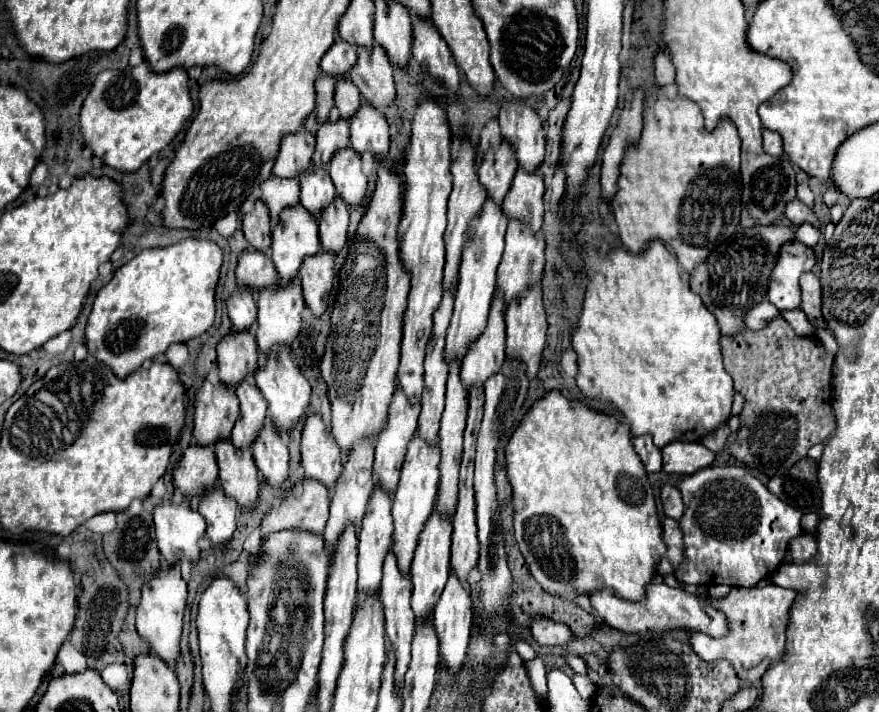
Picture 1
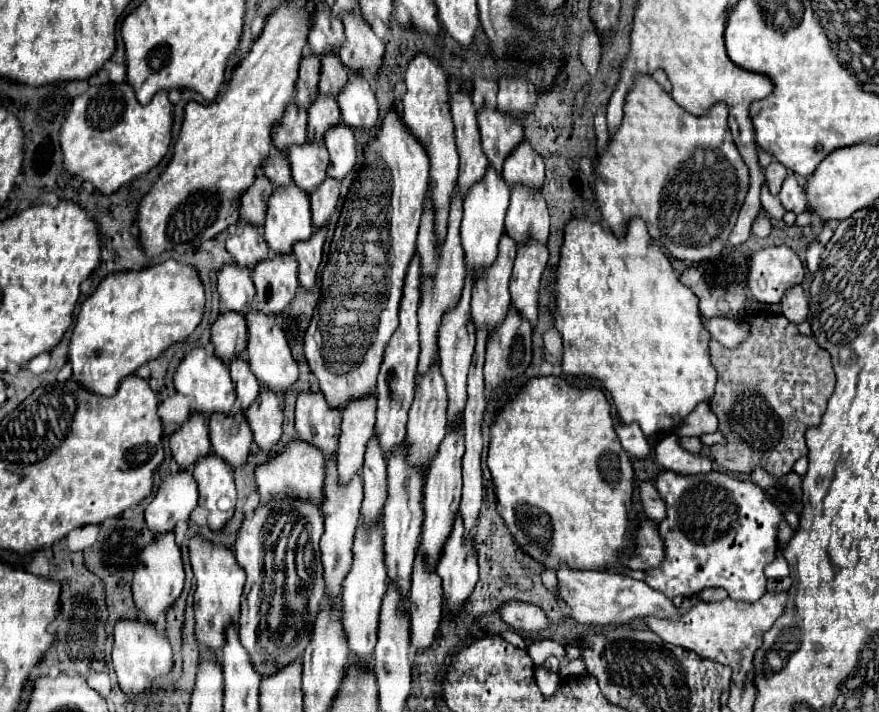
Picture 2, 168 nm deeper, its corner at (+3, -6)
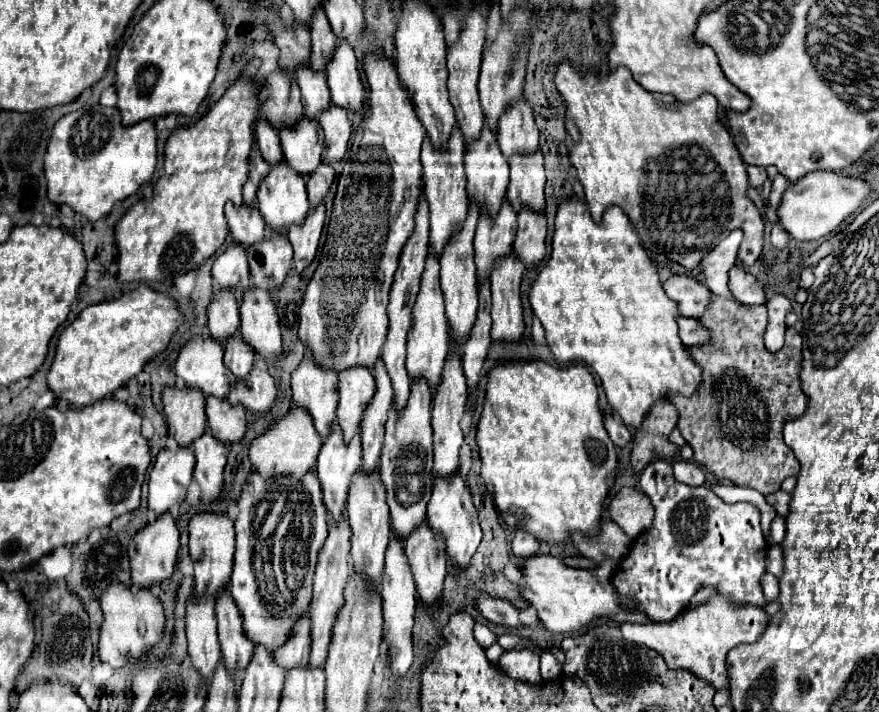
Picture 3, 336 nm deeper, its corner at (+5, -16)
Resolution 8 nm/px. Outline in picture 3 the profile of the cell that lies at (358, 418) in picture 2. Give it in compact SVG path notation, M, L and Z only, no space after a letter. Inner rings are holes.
M351 368L349 372L341 372L337 390L337 422L343 432L343 440L349 444L349 440L361 432L363 412L375 396L375 378L363 368Z

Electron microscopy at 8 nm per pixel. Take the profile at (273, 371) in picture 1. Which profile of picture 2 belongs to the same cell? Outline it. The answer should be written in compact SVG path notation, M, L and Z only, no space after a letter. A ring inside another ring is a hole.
M251 310L247 316L247 360L257 376L257 380L271 390L287 390L295 384L299 372L297 362L291 356L287 338L281 330L281 326L275 322L275 314L261 314L259 310Z

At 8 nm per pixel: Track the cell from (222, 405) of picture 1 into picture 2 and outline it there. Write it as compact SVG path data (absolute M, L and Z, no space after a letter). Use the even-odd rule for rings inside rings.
M195 348L183 356L181 364L177 366L173 374L173 382L175 382L177 392L191 398L191 412L201 412L205 416L211 416L215 412L229 414L237 398L227 364L221 358L217 358L213 352L207 352L205 348Z

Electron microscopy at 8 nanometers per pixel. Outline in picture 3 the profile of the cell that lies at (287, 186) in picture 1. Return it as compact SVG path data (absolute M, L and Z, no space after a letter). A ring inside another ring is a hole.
M261 118L257 122L257 130L255 130L255 136L257 136L257 148L263 156L263 160L275 168L283 162L283 152L281 152L281 140L279 140L279 134L275 128L271 128L271 124L267 124L265 118Z

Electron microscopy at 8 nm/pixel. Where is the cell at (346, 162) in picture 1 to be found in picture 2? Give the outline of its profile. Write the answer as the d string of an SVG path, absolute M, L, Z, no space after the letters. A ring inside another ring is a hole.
M345 122L341 126L333 126L329 134L325 134L325 144L331 156L331 162L327 166L327 174L335 180L343 180L355 166L357 156L355 156L355 136Z

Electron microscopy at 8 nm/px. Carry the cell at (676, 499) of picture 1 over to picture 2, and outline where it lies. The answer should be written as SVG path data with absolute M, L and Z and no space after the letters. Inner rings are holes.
M651 482L639 484L639 498L643 504L643 512L649 520L661 522L665 518L665 502L659 498L659 492Z

